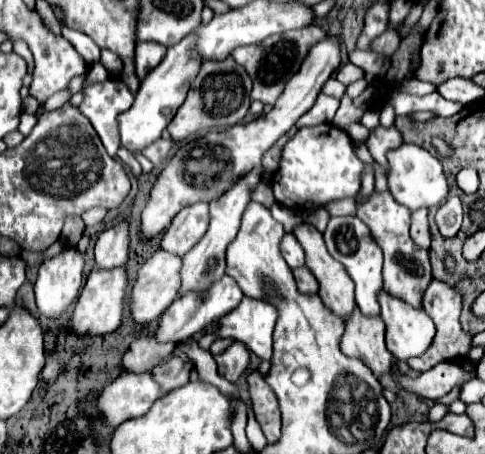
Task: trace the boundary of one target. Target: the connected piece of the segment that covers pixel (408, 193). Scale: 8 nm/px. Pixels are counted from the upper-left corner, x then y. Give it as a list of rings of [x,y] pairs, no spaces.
[[[402,144],[396,150],[388,152],[388,190],[396,202],[408,206],[410,210],[430,208],[446,200],[448,196],[448,182],[442,170],[442,164],[436,156],[426,152],[416,144]]]

